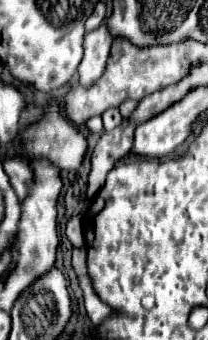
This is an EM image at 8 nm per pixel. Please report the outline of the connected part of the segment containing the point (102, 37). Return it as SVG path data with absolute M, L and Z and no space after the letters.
M102 23L98 29L86 33L84 59L78 67L78 81L82 85L94 83L94 79L98 79L102 75L108 53L110 53L110 43L112 43L112 35L110 35L110 27L106 27L106 23Z

